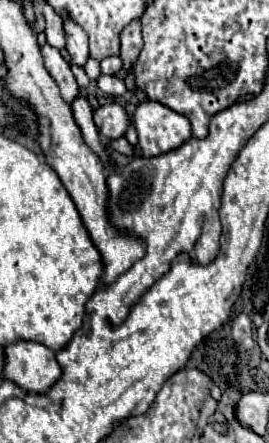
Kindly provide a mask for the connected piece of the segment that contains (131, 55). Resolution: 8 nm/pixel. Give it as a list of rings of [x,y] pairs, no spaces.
[[[132,21],[130,25],[126,25],[120,33],[120,59],[122,59],[122,67],[118,73],[114,73],[114,77],[124,79],[130,71],[132,65],[138,59],[138,53],[142,49],[142,35],[140,35],[140,21]]]

